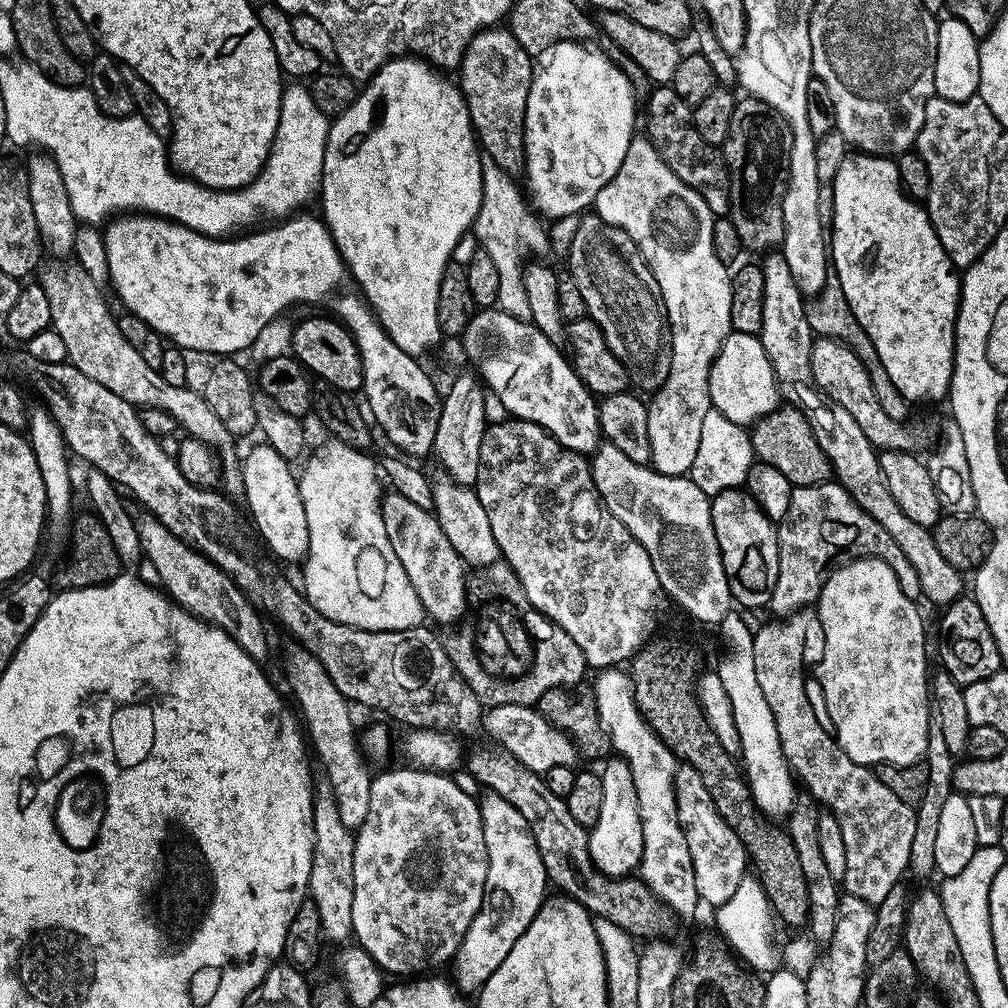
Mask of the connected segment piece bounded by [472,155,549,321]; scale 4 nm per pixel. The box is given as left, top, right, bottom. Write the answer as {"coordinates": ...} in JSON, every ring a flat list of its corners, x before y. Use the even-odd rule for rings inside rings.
{"coordinates":[[483,155,482,178,483,178,483,200,482,206,479,207,478,214,475,216,475,222,472,231,475,234,477,245,494,261,494,266,498,271,498,300,497,307,503,309,504,312,516,317,519,320,531,319,530,302,526,297,524,286,524,269,526,267,526,256,530,254,547,253,549,251,549,235,545,225,540,224,540,219,535,211,529,206,523,191,517,186,517,179,506,174,500,166,498,166,492,157]]}

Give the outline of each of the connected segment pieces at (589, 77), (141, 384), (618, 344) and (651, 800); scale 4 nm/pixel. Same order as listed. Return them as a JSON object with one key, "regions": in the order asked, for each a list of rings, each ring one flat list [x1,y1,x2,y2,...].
{"regions":[[[563,40,551,48,546,59,548,61,541,68,539,65,535,69,530,94,526,98,524,176,528,180,526,192,535,211,557,218,583,213,587,209,584,207,595,201,598,190,602,190,602,186,622,170,622,158,626,158,626,150,638,132,638,93,623,70,595,43]],[[52,262,39,273,38,283,46,290,46,298,50,298,51,331,59,334,66,346,67,363,72,364,86,378,94,378,94,382,106,386,106,390,114,390,118,398,126,398,126,402,136,405,137,409,157,408,166,410,176,419,177,425,187,435,206,442,216,449,222,469,222,488,229,497,236,498,244,490,244,470,241,457,236,457,237,441,222,426,218,414,210,410,203,395,192,386,170,386,162,378,159,370,146,366,146,361,134,351,134,346,126,342,120,333,119,319,108,309,104,301,105,293,75,262]],[[581,215,581,222,574,233,573,244,569,248,566,265,568,265,567,271,574,278,574,282,578,282,578,290,582,290,582,298,586,301,588,311,587,319,594,321,599,326,610,350,628,367,631,383,641,393,654,394,657,392,666,382,666,374,670,374,672,328,668,325,668,311,664,305,658,282,646,258,630,238,630,234,626,234,626,230,618,226,610,226,601,216]],[[619,667,605,668,599,673,594,687,596,697,596,709,598,718,606,730,606,734,612,743,612,752,619,759,625,760,630,766,630,774,634,778,634,790,638,790,638,810,642,818,642,858,638,869,639,879,648,885,649,890,659,898,668,911,677,917,692,916,696,907,701,907,702,901,698,894,698,886,694,882,694,862,690,862,690,846,686,846,686,834,680,825,678,818,678,802,676,801,676,769,678,761,674,753,668,749,666,742,654,731,644,719,640,708,636,704,634,690,632,689,632,677,627,671]]]}

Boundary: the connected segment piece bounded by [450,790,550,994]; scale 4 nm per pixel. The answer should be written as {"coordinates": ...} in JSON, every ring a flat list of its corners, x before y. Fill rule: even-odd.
{"coordinates":[[491,790,479,797,480,817,484,823,486,838,486,854,488,855,488,873,486,874,486,891,484,901,474,914,474,922,470,922,470,930,460,943,451,961,451,979,461,993,479,993,481,986,502,966,506,954,514,950,514,942,522,938,526,926,534,922,534,914,544,904,550,881,542,854,538,854,538,846,532,837,530,826,512,803],[545,891,545,892,544,892],[456,979,456,980,455,980]]}

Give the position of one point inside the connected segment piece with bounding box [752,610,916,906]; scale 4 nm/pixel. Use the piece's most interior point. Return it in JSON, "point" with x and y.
{"point":[877,827]}

